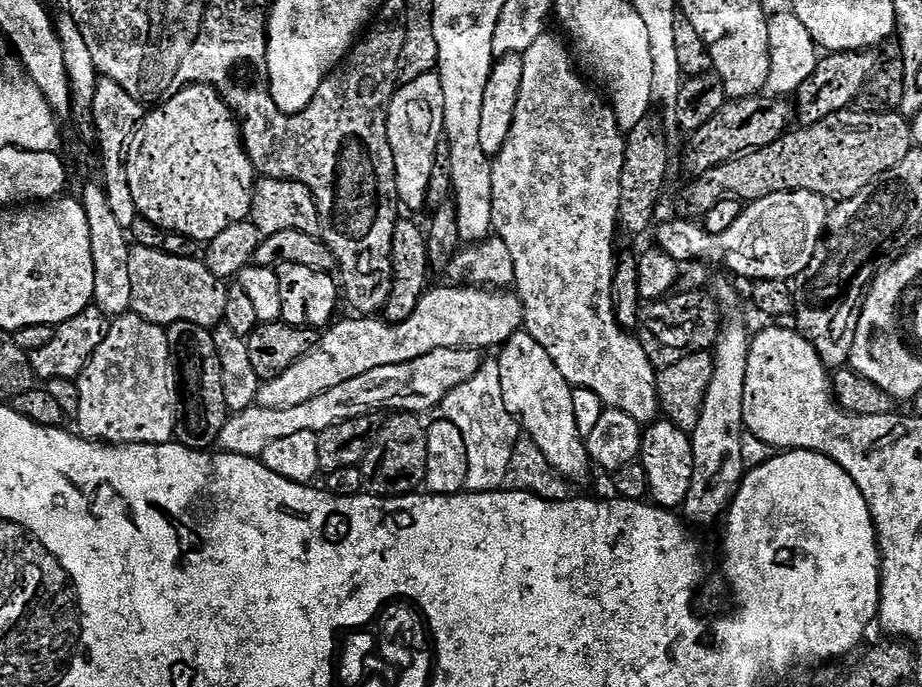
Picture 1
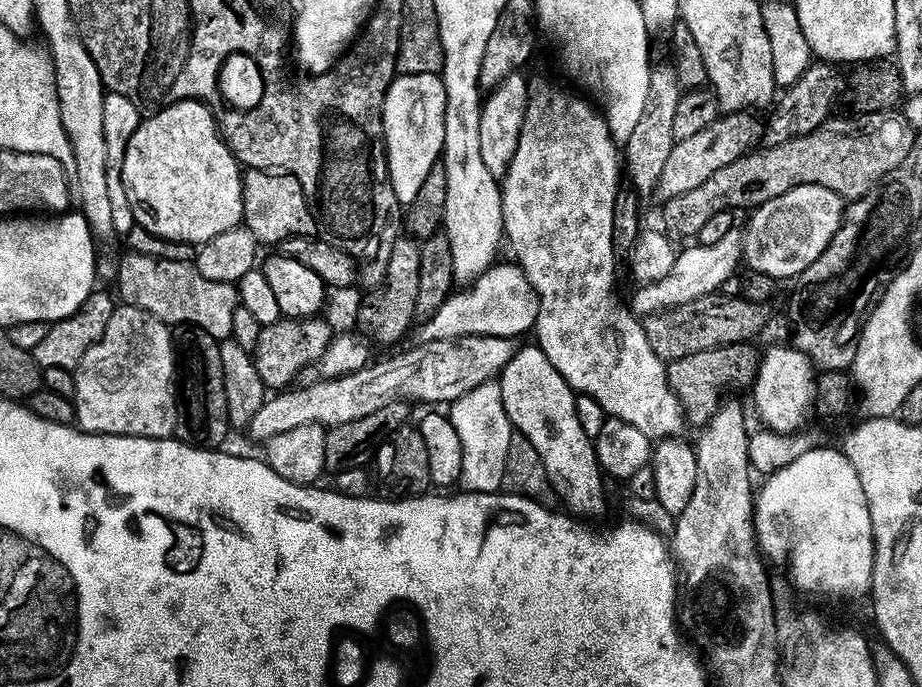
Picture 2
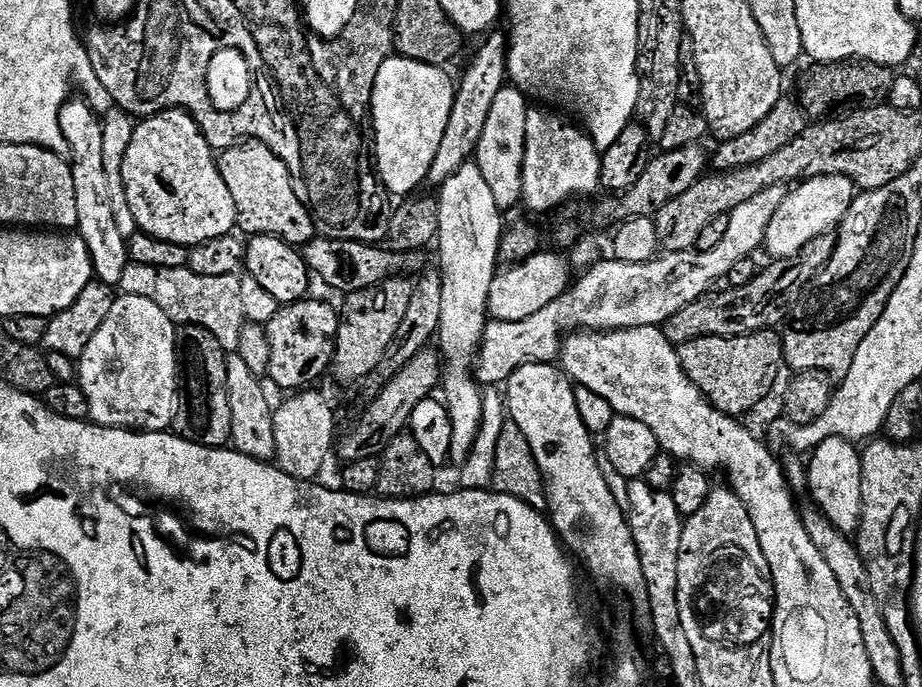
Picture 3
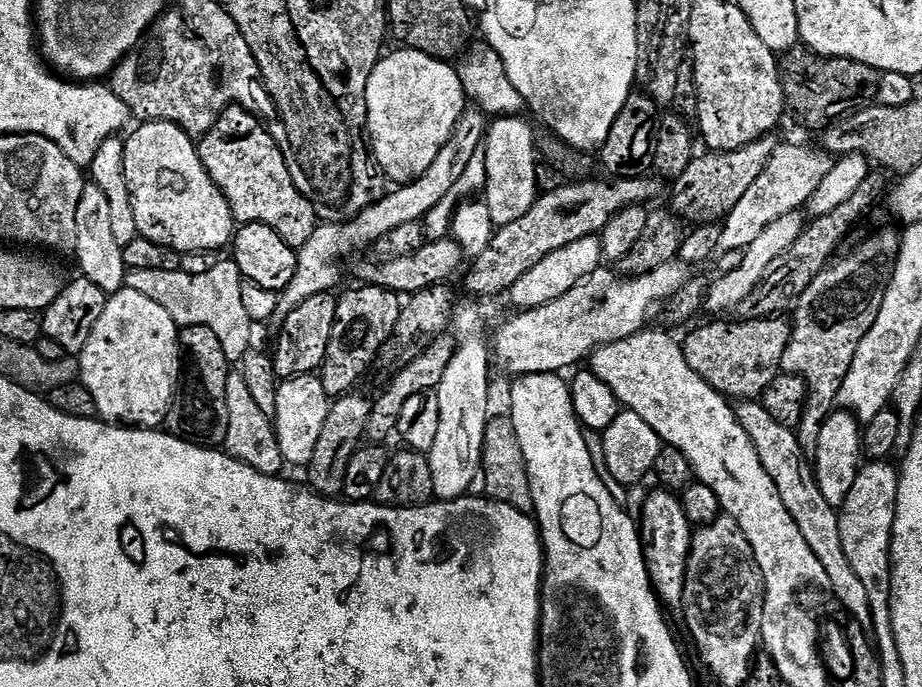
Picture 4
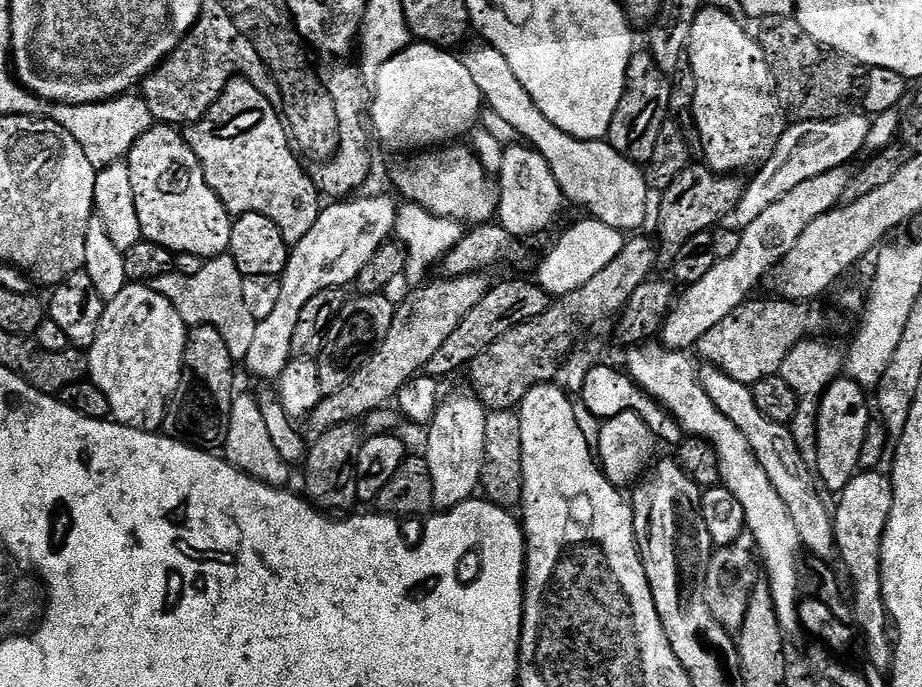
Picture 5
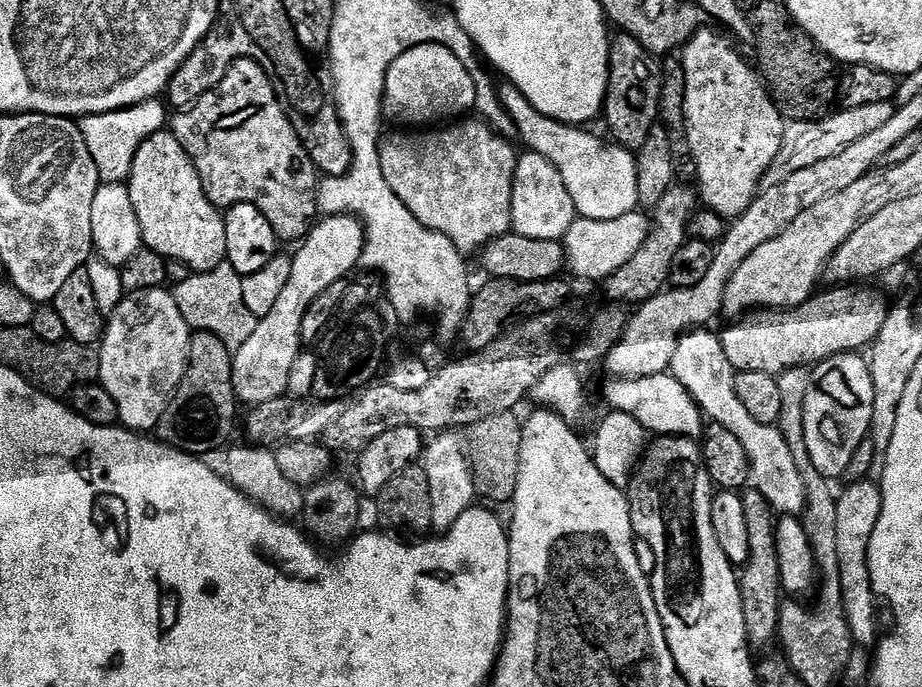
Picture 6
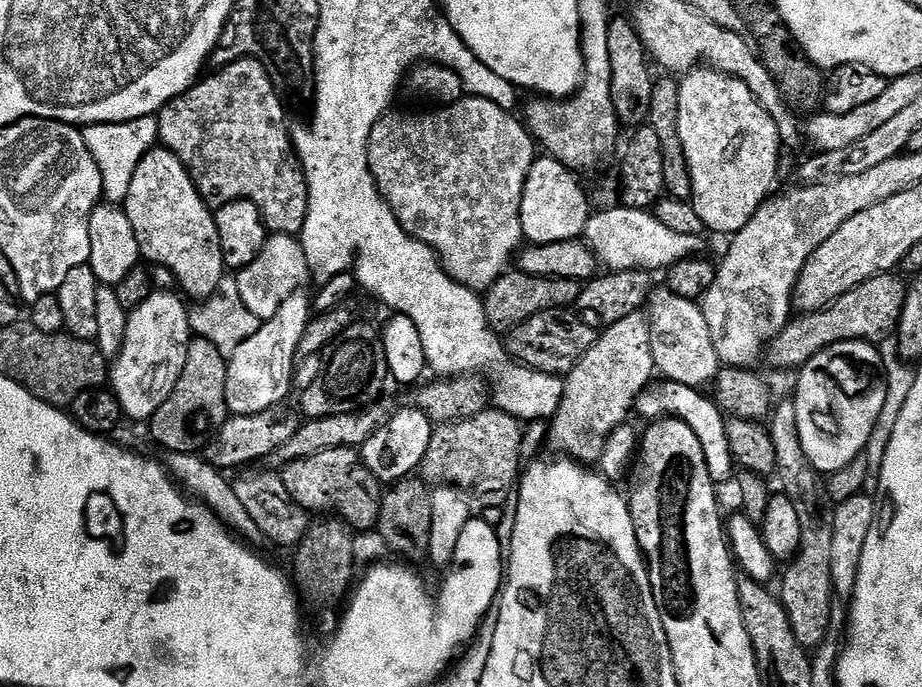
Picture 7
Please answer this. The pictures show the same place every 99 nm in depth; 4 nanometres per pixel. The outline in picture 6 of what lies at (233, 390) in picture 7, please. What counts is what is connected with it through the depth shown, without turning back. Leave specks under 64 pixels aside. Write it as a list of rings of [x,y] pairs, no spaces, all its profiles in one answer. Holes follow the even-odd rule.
[[[325,215],[297,248],[300,249],[296,256],[291,257],[290,279],[286,281],[282,294],[278,294],[274,310],[259,317],[254,334],[242,343],[232,357],[232,381],[236,399],[241,405],[255,406],[270,402],[288,392],[294,358],[298,358],[302,351],[302,318],[306,318],[310,302],[314,302],[326,286],[334,286],[334,282],[351,277],[356,272],[354,270],[358,268],[360,256],[364,253],[364,225],[355,216]]]

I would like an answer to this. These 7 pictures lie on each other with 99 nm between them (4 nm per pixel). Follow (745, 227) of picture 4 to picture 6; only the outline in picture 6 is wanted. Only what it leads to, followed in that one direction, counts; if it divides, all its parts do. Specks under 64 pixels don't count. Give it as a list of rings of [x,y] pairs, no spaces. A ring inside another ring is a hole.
[[[874,102],[871,106],[841,107],[822,120],[797,120],[789,123],[784,130],[782,150],[778,150],[778,158],[774,158],[770,170],[766,170],[763,187],[778,186],[778,182],[790,178],[790,174],[795,174],[798,170],[814,166],[816,162],[823,162],[826,158],[834,158],[834,154],[850,146],[850,142],[858,142],[858,138],[874,134],[874,130],[879,130],[896,113],[896,109],[897,105],[892,102]]]

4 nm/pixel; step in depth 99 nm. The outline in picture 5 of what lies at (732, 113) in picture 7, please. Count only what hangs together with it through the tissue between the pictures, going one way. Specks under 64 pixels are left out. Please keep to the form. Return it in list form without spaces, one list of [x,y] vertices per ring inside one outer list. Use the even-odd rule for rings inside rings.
[[[704,6],[698,18],[694,18],[688,39],[686,58],[696,79],[690,116],[696,119],[696,132],[700,135],[700,148],[704,151],[703,163],[717,174],[740,174],[743,168],[755,169],[765,164],[774,154],[786,127],[786,113],[776,99],[770,66],[759,39],[755,35],[752,37],[748,30],[745,25],[734,22],[730,14]]]

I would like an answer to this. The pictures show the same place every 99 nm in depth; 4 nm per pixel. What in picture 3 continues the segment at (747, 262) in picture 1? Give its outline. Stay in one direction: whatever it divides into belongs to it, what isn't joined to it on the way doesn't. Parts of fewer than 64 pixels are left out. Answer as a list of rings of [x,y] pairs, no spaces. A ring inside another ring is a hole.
[[[819,176],[797,183],[785,195],[782,206],[778,206],[774,212],[774,218],[770,218],[763,242],[766,252],[768,248],[769,257],[788,260],[798,255],[803,248],[811,246],[818,238],[835,233],[857,195],[856,183],[845,176]]]

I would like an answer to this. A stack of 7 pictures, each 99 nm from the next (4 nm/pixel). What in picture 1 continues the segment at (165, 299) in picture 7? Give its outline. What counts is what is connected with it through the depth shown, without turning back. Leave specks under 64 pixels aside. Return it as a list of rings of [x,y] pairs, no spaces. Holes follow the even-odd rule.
[[[129,310],[109,323],[102,346],[94,350],[84,373],[78,377],[80,397],[78,414],[74,418],[79,435],[85,440],[106,444],[170,444],[182,411],[182,396],[178,391],[178,376],[174,371],[174,353],[163,327],[151,324]]]

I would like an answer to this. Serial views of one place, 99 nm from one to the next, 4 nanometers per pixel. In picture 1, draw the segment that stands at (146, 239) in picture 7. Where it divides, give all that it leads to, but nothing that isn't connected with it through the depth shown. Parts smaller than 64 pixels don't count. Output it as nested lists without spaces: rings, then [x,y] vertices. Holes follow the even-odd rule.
[[[192,84],[174,94],[174,98],[153,107],[132,136],[131,144],[127,145],[126,163],[130,194],[134,194],[137,213],[159,228],[189,236],[191,240],[209,242],[228,226],[249,219],[258,173],[240,139],[236,117],[220,93],[208,84]]]

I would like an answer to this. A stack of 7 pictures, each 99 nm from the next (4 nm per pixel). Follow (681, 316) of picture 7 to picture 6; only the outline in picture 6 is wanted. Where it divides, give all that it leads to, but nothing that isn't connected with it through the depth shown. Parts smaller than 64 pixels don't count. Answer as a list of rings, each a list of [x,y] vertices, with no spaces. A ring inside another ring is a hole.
[[[701,326],[680,337],[670,373],[686,388],[711,423],[722,425],[738,438],[748,455],[751,483],[766,498],[766,502],[770,502],[772,511],[799,517],[805,511],[808,495],[802,482],[802,474],[798,470],[798,462],[794,462],[794,454],[790,454],[790,446],[786,446],[786,438],[782,438],[779,427],[757,422],[746,411],[746,406],[742,406],[742,398],[738,398],[736,389],[737,371],[726,358],[719,335],[715,331],[708,331],[712,330]]]

